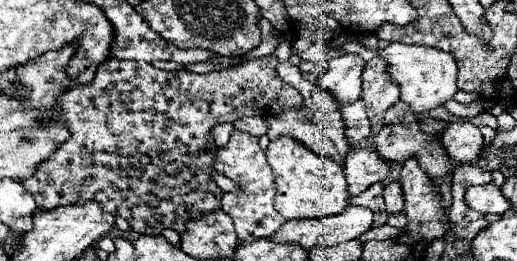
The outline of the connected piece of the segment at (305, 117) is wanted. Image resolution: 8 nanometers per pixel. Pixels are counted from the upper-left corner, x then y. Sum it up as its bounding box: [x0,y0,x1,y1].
[265,36,351,166]

